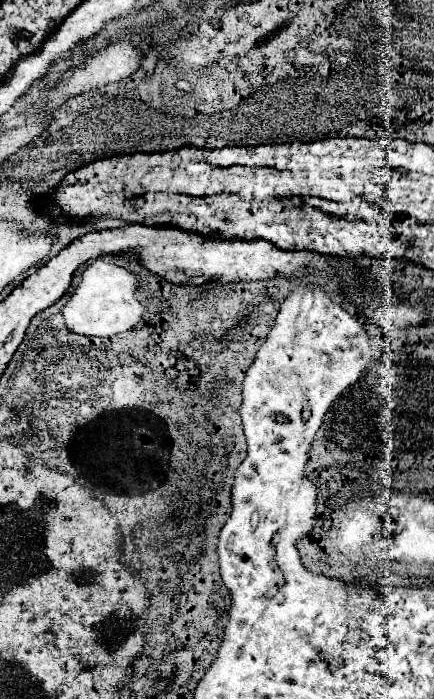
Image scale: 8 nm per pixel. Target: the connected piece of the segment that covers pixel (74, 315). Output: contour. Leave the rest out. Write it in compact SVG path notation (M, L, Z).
M98 258L84 270L80 286L74 290L72 298L62 308L64 322L76 334L114 336L134 328L142 320L146 312L146 302L140 298L142 298L142 284L134 272Z

